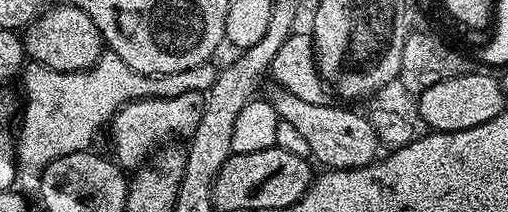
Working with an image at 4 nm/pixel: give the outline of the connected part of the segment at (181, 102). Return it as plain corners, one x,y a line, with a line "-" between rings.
186,92
177,94
175,98
163,98
156,94
146,96
144,100
131,100
121,106
109,121
115,163
124,170
138,170
152,159
156,150
174,141
171,140
174,136
190,137
205,110
204,97
202,92

